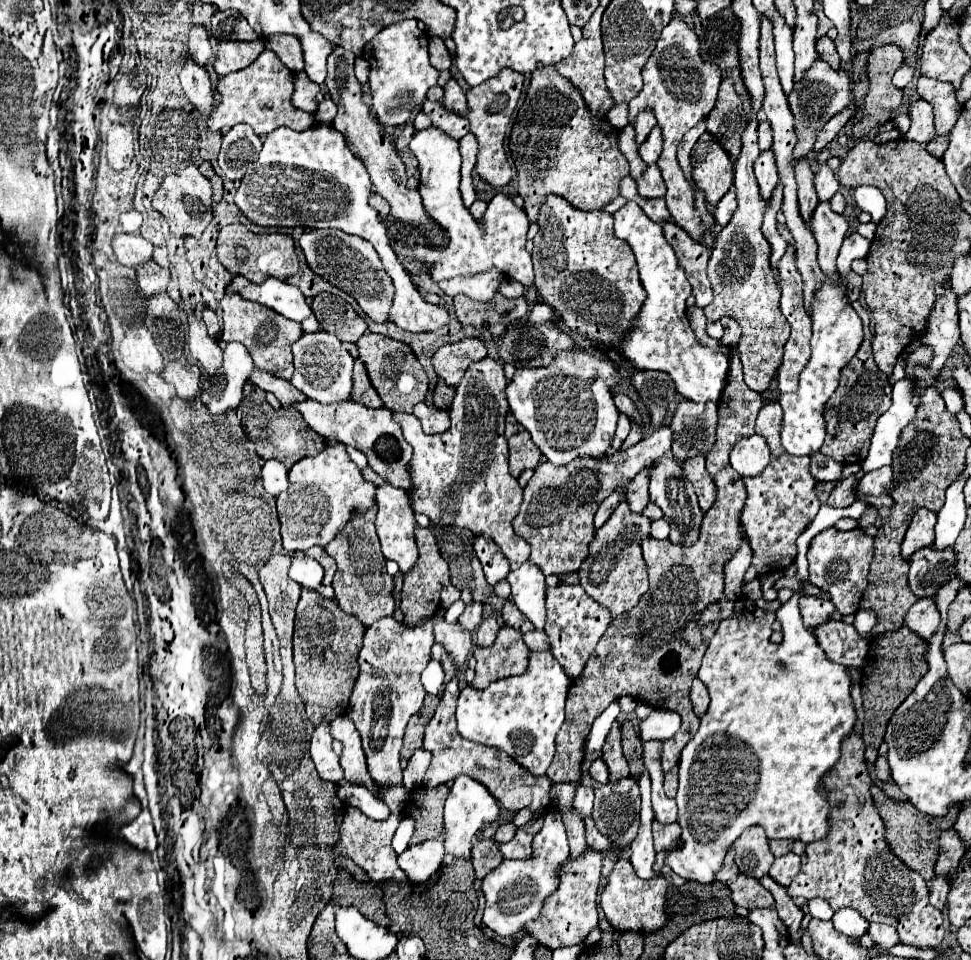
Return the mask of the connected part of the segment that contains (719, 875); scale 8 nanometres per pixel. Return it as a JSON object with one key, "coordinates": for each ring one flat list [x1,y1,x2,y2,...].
{"coordinates":[[729,849,727,855,725,855,725,861,723,861,723,865,721,865,721,869,715,873,715,879,717,879,717,881,721,881,721,883,731,883,731,881,739,875,739,871,737,871,737,867,735,867,735,861,733,861,733,855,735,855,735,851]]}

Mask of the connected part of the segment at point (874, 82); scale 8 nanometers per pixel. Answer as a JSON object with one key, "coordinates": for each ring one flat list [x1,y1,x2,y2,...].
{"coordinates":[[883,45,877,47,869,53,867,57,867,79,869,79,869,93,865,97,865,109,863,109,863,119,859,123,853,125,853,139,861,139,867,133,871,133,875,127,883,125,885,119,891,121,891,113,893,109,897,109,903,101,903,91,893,87,891,77,893,73,899,69,899,65,903,63,903,53,899,51,899,47,895,45]]}

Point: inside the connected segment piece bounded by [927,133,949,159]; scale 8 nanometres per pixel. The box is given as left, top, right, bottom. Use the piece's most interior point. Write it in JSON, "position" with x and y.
{"position":[937,147]}

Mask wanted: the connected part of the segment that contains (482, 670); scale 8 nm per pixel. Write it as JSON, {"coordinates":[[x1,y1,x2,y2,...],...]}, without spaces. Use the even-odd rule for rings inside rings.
{"coordinates":[[501,627,497,639,489,647,475,647,473,655,477,659,475,665,475,679,471,687,485,689,489,683,519,675,527,669,527,645,523,637,513,627]]}

